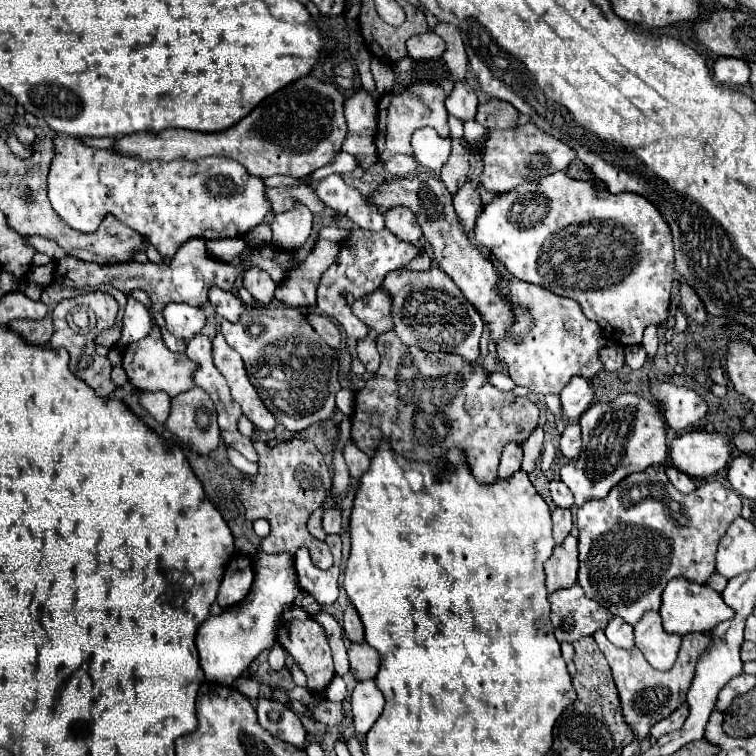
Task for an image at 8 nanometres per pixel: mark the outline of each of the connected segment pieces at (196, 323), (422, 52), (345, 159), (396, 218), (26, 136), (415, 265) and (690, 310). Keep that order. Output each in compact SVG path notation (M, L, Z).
M169 303L163 309L167 331L179 339L189 341L205 327L205 313L201 307L191 307L185 303Z
M423 33L423 35L413 35L407 41L407 51L409 57L413 59L437 59L445 51L445 41L437 33Z
M341 151L329 165L317 169L317 171L307 179L307 183L317 183L317 181L325 179L325 177L331 175L331 173L341 173L341 175L343 175L343 173L351 173L351 171L355 171L357 167L359 167L359 161L357 161L353 155Z
M399 205L399 207L385 211L385 227L397 237L401 237L403 241L417 243L421 239L421 227L417 223L417 217L407 207Z
M19 123L14 127L14 133L21 143L25 143L25 145L33 145L33 141L35 141L35 133L33 133L32 127Z
M425 249L407 265L407 269L413 269L413 271L425 271L429 267L431 267L431 259L429 259L429 253Z
M681 283L681 311L683 311L683 315L687 315L689 319L693 319L697 323L703 323L707 317L705 307L701 305L701 299L685 283Z

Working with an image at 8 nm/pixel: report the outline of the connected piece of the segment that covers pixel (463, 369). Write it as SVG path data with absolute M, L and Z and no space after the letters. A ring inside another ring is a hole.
M393 331L381 333L377 343L381 367L355 395L357 409L351 415L351 441L373 457L385 437L395 453L423 463L433 463L433 455L441 457L447 449L457 447L465 453L467 465L481 485L495 483L503 447L511 441L525 443L537 427L537 405L529 397L495 389L489 385L483 367L473 367L461 357L449 353L431 355L405 347Z

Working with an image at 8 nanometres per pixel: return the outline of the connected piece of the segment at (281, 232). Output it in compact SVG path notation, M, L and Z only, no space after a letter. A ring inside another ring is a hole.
M297 205L291 211L275 215L271 223L273 227L271 245L295 253L309 239L311 223L313 223L313 213L303 205Z

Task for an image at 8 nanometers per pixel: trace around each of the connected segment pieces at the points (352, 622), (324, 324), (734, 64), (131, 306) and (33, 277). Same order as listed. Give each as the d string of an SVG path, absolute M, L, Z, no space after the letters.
M351 603L347 605L345 615L343 615L343 629L345 629L345 633L347 633L347 637L349 637L351 641L363 641L363 635L365 635L363 623L361 623L361 619L359 619L357 609L355 609Z
M315 313L307 315L307 319L313 325L313 329L325 339L327 345L331 345L333 349L341 347L341 331L331 319L327 319L325 315L315 315Z
M719 57L713 65L713 75L723 85L745 85L745 83L749 83L751 69L741 59Z
M127 297L119 345L131 345L133 341L143 339L149 333L149 329L151 329L151 313L147 311L147 307L141 301Z
M53 261L45 267L35 267L29 271L29 283L39 283L39 285L49 285L53 281Z

